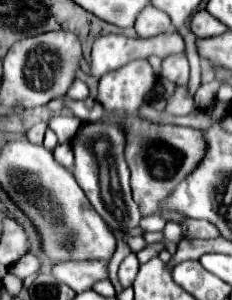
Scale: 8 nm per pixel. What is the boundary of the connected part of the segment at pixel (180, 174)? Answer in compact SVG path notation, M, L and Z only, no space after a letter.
M144 59L130 61L124 67L110 71L100 79L98 87L98 103L106 109L106 115L100 119L102 123L112 123L126 133L126 163L132 173L130 185L134 201L140 205L142 215L152 215L158 209L158 203L182 181L188 173L200 163L204 157L206 145L202 133L188 127L176 125L158 125L140 115L140 107L148 103L148 95L154 93L158 85L158 77L152 65Z

